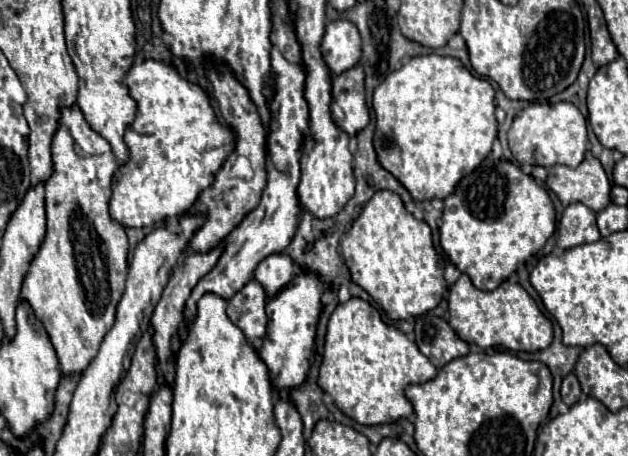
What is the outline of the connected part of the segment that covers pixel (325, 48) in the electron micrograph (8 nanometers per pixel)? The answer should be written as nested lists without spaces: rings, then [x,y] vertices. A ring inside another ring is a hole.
[[[345,18],[329,22],[321,44],[321,54],[335,76],[353,68],[361,56],[361,36],[355,24]]]

